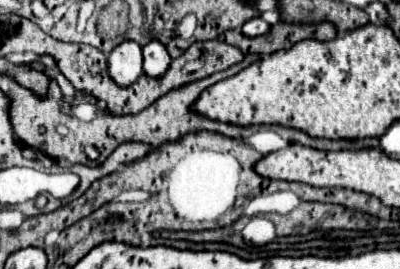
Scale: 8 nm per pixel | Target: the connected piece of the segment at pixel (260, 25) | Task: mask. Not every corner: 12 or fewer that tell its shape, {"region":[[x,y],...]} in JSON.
{"region":[[264,19],[246,21],[240,31],[246,37],[266,35],[270,31]]}

